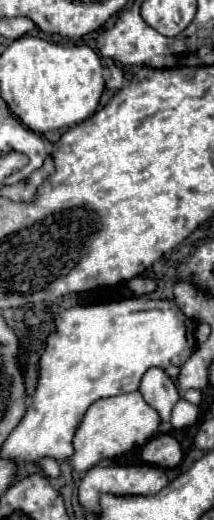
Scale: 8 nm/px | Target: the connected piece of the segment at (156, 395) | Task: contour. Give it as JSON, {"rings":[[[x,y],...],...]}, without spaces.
{"rings":[[[150,368],[140,382],[140,394],[148,406],[154,406],[162,422],[170,422],[170,412],[180,400],[176,384],[160,368]]]}

